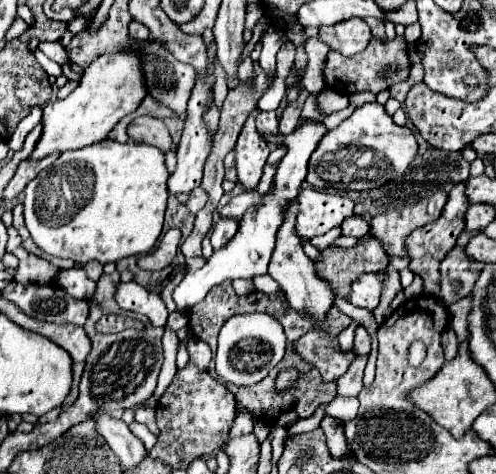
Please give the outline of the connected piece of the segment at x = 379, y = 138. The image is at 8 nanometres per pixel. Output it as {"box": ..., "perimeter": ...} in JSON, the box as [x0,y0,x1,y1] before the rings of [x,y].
{"box":[306,103,418,191],"perimeter":[[[366,103],[366,105],[358,107],[348,119],[344,119],[336,129],[328,131],[322,137],[322,141],[318,143],[316,151],[310,157],[306,181],[318,189],[336,187],[336,189],[346,189],[346,191],[348,189],[368,191],[368,189],[374,189],[374,187],[388,183],[394,177],[404,175],[404,171],[412,163],[416,151],[418,151],[418,143],[414,139],[414,133],[408,127],[398,127],[380,103]]]}

